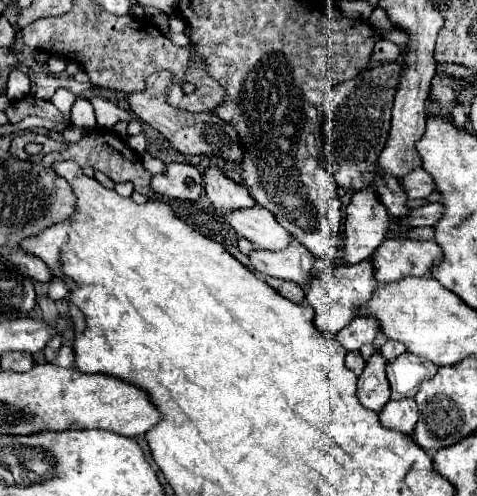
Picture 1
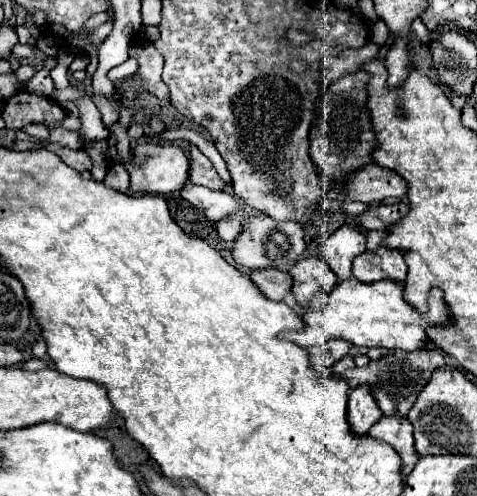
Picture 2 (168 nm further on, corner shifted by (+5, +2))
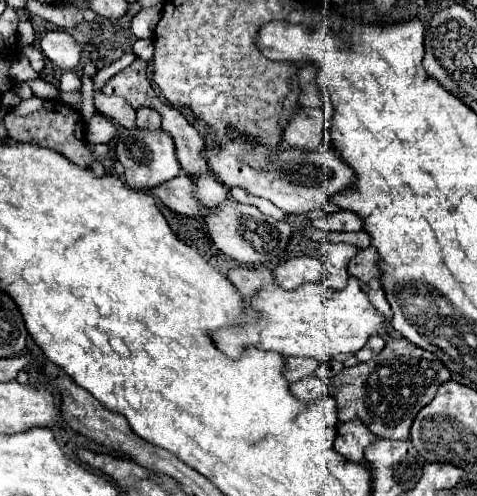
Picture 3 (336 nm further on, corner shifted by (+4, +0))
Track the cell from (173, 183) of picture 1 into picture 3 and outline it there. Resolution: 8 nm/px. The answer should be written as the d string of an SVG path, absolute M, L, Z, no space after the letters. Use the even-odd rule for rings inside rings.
M132 129L130 137L126 137L126 139L122 135L118 135L114 141L114 155L124 165L124 169L126 169L124 177L132 189L146 191L146 189L152 189L154 185L160 185L180 173L174 143L162 129L158 129L158 131Z

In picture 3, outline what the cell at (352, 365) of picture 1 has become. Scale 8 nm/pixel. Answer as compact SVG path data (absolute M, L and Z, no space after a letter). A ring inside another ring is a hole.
M330 359L330 361L324 361L316 371L314 371L314 375L316 377L320 377L320 379L330 379L330 377L334 377L338 371L342 371L342 363L340 361L336 361L336 359Z

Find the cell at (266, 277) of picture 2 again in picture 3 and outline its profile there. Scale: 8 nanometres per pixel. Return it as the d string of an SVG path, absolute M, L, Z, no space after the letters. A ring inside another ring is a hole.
M236 267L236 269L230 269L226 277L242 297L252 297L262 285L274 283L272 271L264 267Z

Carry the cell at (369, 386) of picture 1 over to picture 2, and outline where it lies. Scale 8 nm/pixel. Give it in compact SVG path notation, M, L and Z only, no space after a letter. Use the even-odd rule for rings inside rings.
M367 383L357 385L349 393L349 405L347 405L347 419L355 433L367 433L369 427L375 423L375 419L381 419L381 411L377 407L377 401L371 395L371 387Z

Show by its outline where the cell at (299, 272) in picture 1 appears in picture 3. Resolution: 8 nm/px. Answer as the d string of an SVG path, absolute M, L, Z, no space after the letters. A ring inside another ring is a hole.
M232 197L214 209L204 207L202 219L208 225L210 237L214 239L216 247L222 253L226 253L226 255L230 255L236 261L246 263L246 265L270 263L270 261L278 259L280 255L284 255L290 233L292 233L292 227L286 221L276 221L272 217L266 217L258 207L238 203Z

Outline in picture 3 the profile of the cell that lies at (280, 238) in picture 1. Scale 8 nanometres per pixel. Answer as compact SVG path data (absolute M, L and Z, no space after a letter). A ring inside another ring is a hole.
M184 175L174 177L172 181L166 181L164 185L158 185L150 189L150 193L160 199L168 209L182 213L182 215L200 215L202 207L200 203L192 197L192 181Z

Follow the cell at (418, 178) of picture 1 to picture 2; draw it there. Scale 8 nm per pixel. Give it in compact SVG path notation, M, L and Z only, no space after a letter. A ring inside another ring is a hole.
M371 163L369 167L365 167L365 171L357 171L357 175L349 179L349 195L341 195L339 191L339 197L345 201L371 203L385 197L401 199L403 195L407 195L407 191L407 181L397 171Z

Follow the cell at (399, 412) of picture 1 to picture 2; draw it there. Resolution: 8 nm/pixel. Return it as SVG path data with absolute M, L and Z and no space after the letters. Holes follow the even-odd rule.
M385 415L369 429L369 435L393 445L393 449L399 451L403 459L403 479L405 479L417 463L417 451L413 447L413 425L409 423L409 419L401 415L389 417Z

